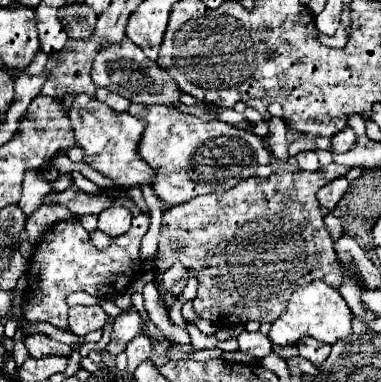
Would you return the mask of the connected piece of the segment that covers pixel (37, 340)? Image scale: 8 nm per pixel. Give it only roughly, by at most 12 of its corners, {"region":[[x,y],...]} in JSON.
{"region":[[28,335],[24,345],[34,359],[68,357],[70,345],[42,335]]}

